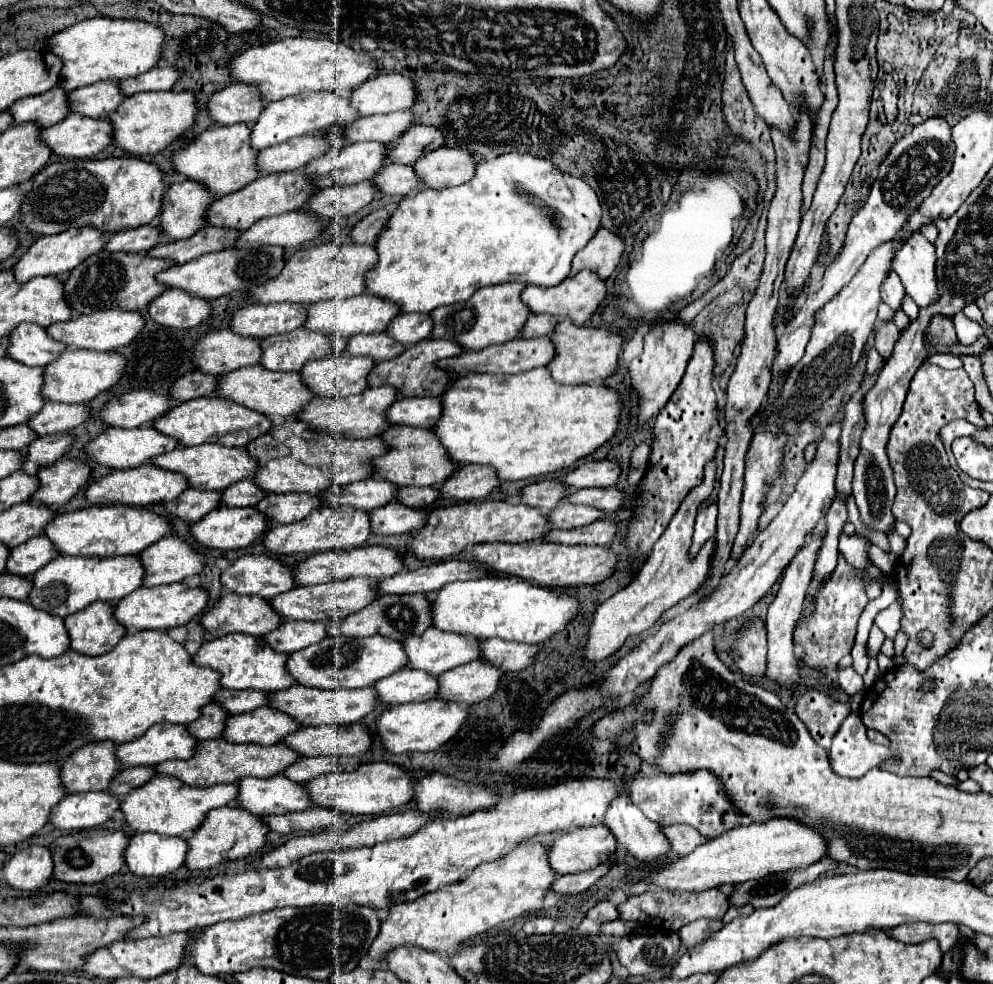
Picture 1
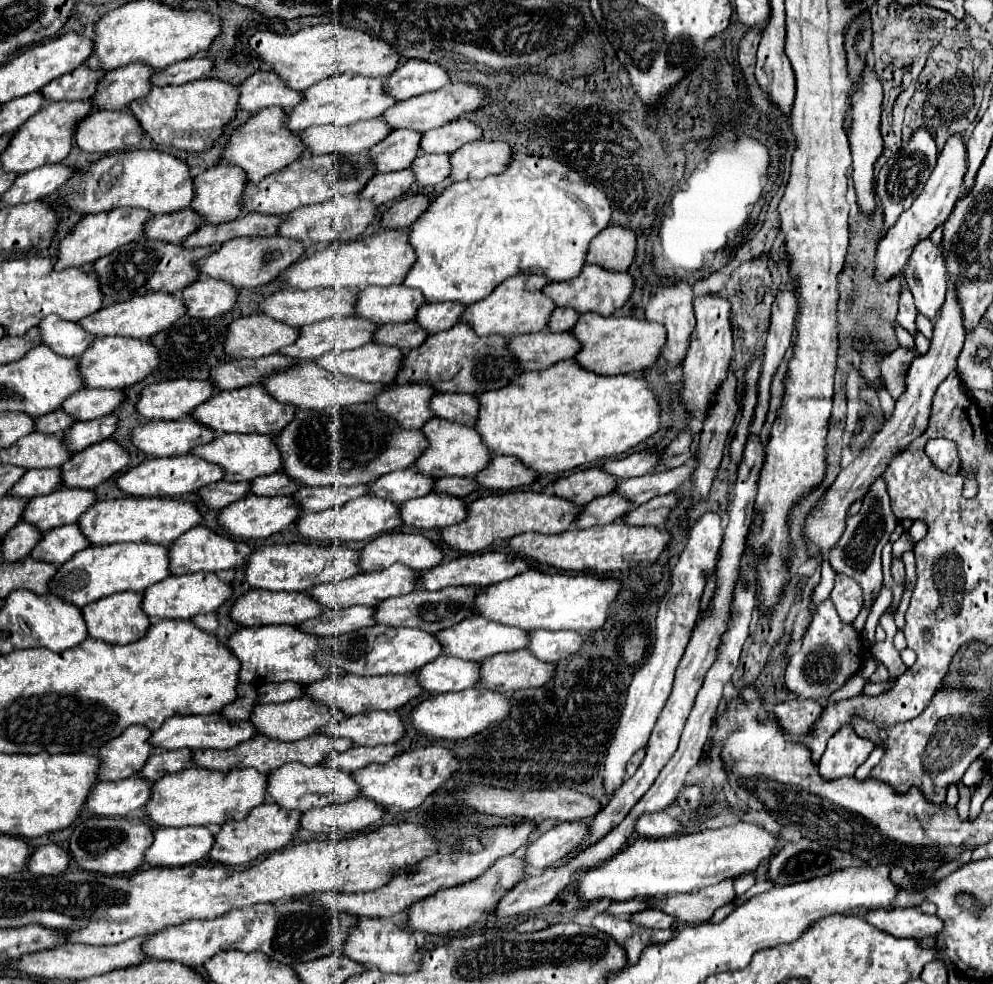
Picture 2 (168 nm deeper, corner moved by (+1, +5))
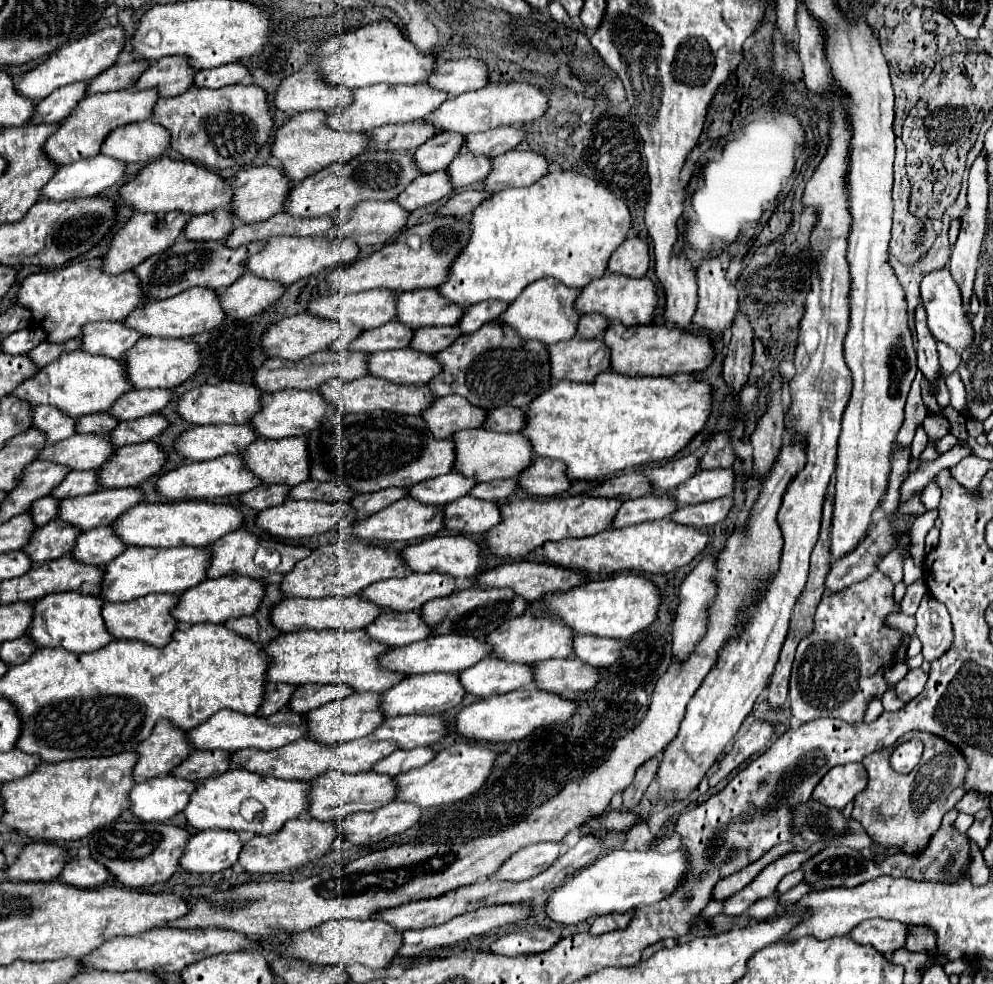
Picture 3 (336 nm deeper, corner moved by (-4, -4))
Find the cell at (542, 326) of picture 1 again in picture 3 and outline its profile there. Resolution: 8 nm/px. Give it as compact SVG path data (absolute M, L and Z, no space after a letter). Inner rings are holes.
M586 313L582 315L580 319L580 325L578 325L578 337L582 339L594 339L594 337L600 337L608 327L608 319L600 313Z

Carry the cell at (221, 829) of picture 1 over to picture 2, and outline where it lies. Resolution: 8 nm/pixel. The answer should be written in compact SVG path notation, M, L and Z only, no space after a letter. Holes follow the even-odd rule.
M267 802L267 804L255 806L247 814L247 818L221 824L219 834L215 834L215 844L209 852L209 858L213 862L221 862L221 864L229 864L229 866L249 864L253 860L257 860L261 854L267 854L267 852L273 852L273 850L287 846L293 838L293 832L297 830L299 818L301 818L301 812L287 810L287 808L281 808L277 804Z

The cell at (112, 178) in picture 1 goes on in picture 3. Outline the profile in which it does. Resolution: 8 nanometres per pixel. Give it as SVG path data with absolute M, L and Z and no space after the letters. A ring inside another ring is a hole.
M162 157L162 159L146 165L134 179L130 179L120 189L120 195L136 211L168 213L168 211L178 209L184 213L200 215L200 213L210 213L216 207L230 205L234 191L226 179L222 179L218 173L214 173L202 165L196 165L192 161L174 161L174 159Z

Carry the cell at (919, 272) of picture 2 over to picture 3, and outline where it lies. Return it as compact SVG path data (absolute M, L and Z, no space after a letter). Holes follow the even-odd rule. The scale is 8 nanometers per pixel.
M948 267L940 269L940 271L934 271L934 273L928 273L924 279L922 279L922 303L926 307L926 313L928 313L928 325L930 325L930 331L934 333L934 337L946 345L950 345L952 349L956 351L964 351L972 345L974 341L974 327L972 327L972 313L964 307L962 303L962 295L960 295L960 289L958 285L954 283Z

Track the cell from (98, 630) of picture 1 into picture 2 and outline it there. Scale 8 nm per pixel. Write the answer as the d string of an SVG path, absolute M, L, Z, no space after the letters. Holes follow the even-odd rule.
M119 592L111 594L105 598L99 598L87 606L81 608L87 632L95 640L103 640L107 644L129 644L139 640L147 628L149 628L149 618L141 612L141 594L135 592Z

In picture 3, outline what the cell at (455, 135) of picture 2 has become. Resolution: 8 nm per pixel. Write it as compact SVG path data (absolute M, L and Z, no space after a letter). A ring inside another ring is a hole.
M496 127L490 131L482 131L482 133L470 133L466 137L466 145L464 149L474 153L474 155L502 155L510 149L514 149L516 145L520 145L526 137L524 129L518 127Z

